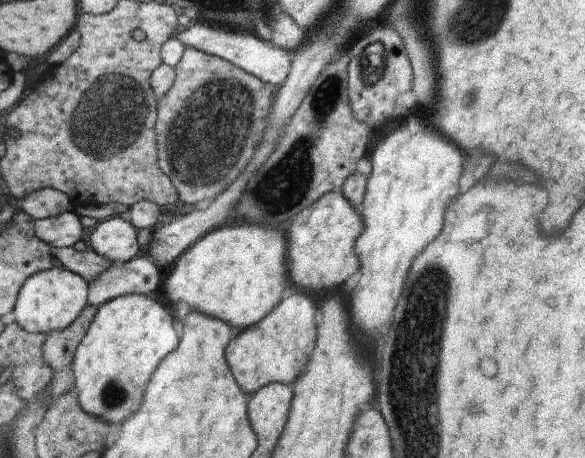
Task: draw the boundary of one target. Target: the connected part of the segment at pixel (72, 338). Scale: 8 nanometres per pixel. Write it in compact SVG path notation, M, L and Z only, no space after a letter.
M89 305L62 330L52 331L43 344L43 359L54 371L70 368L76 347L84 338L98 307Z

